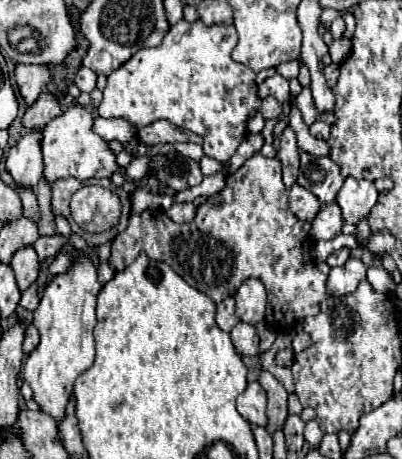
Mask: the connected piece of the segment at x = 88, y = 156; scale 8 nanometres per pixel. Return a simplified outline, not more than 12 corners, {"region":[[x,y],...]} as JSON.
{"region":[[74,105],[44,127],[44,177],[112,177],[114,151]]}

